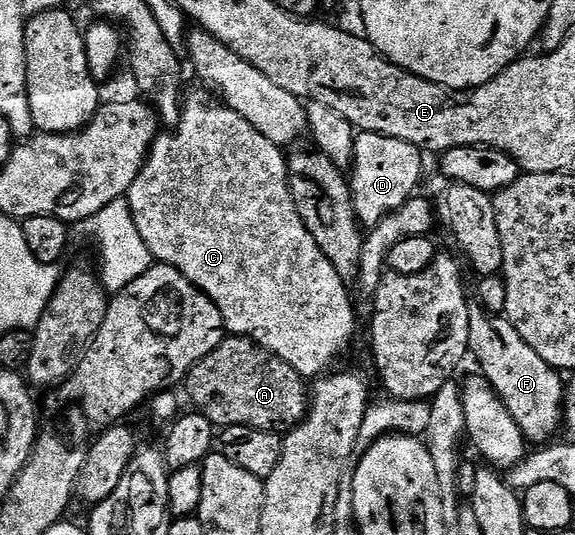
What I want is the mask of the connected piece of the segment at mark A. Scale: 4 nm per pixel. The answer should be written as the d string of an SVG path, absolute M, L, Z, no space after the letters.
M225 336L224 341L218 343L218 347L214 347L214 351L210 351L210 355L206 355L206 359L199 361L188 373L187 385L188 397L196 404L193 406L217 427L254 427L258 431L286 435L304 421L308 406L311 405L310 389L305 378L290 363L286 363L269 349L262 348L249 337Z

